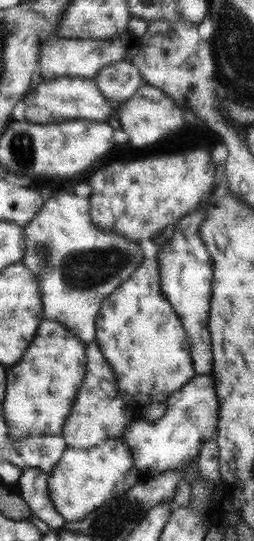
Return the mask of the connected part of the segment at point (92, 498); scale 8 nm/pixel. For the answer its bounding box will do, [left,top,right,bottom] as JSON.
[47,437,141,522]

